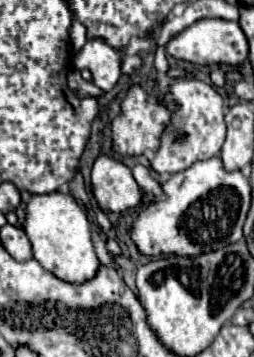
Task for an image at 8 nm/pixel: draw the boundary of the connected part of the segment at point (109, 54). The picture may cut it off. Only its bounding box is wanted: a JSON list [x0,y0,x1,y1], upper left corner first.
[74,40,122,92]

